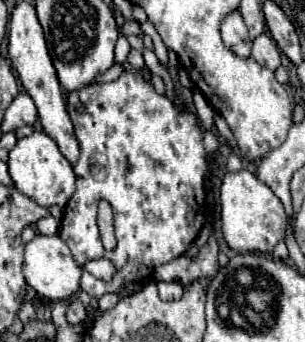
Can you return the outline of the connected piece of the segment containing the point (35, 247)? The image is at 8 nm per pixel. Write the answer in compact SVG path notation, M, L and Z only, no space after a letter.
M36 235L24 249L24 277L30 287L36 289L38 295L50 301L66 301L80 291L80 277L84 267L78 265L68 249L68 245L60 239L60 235Z

